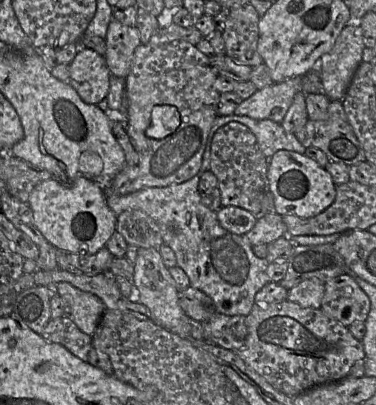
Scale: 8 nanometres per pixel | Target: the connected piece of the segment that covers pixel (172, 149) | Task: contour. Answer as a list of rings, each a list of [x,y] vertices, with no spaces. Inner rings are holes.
[[[160,29],[147,44],[138,46],[134,53],[130,73],[125,78],[125,107],[127,115],[127,133],[138,153],[138,163],[127,165],[112,179],[110,190],[115,194],[128,195],[148,187],[165,187],[188,181],[201,168],[204,149],[210,129],[216,120],[220,93],[215,89],[217,76],[226,76],[237,82],[249,81],[252,67],[239,64],[228,55],[213,54],[207,56],[189,42],[175,39],[165,29]],[[161,105],[175,106],[180,115],[179,126],[162,139],[146,135],[150,125],[151,114],[155,107]]]

